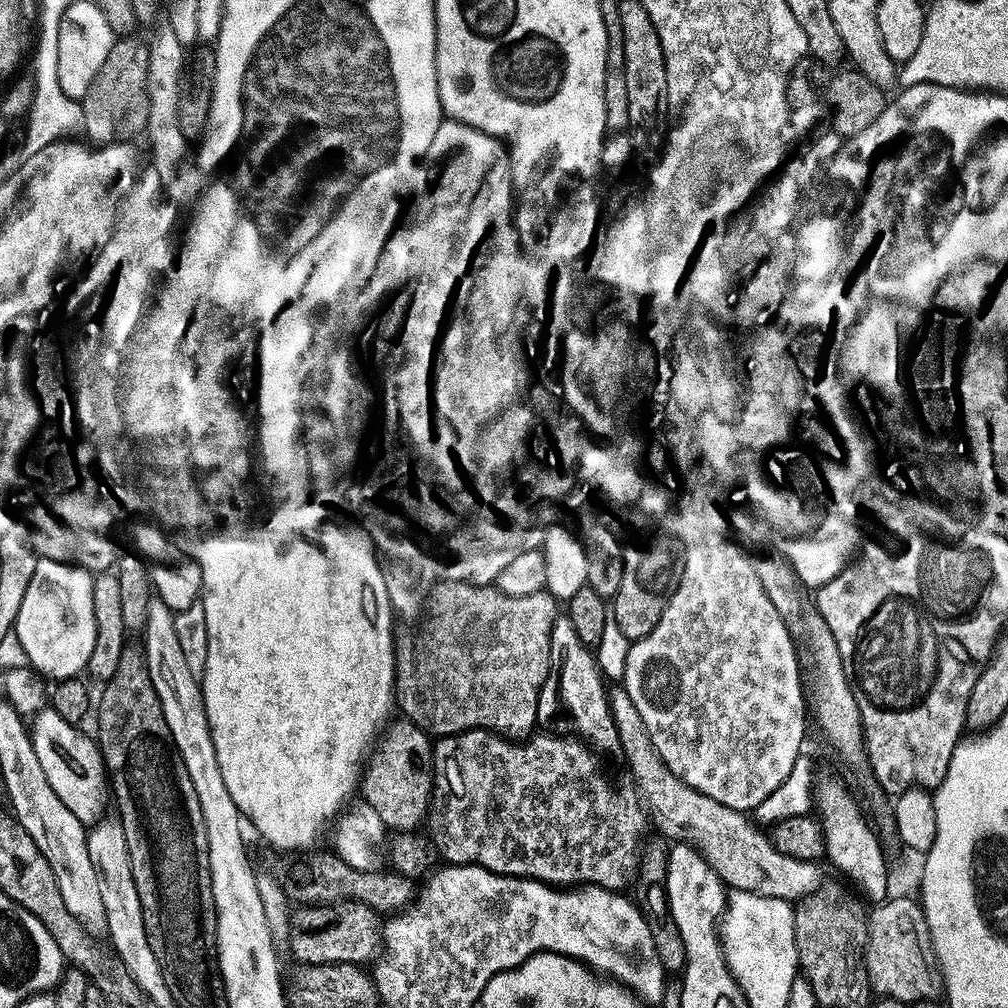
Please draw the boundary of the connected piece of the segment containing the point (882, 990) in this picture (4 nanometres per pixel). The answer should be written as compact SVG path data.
M893 895L871 909L868 917L868 948L864 951L864 969L868 972L868 983L871 984L873 993L901 1000L907 1006L914 1006L920 1000L933 999L932 991L938 988L937 977L936 980L932 977L934 960L930 955L928 923L923 907L913 897L912 900L908 896Z

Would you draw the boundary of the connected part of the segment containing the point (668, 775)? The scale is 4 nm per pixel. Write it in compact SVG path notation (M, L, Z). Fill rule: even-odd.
M612 686L607 689L607 695L608 706L618 726L620 752L628 759L628 768L632 771L631 783L661 837L692 845L720 875L725 885L738 892L753 892L759 896L798 902L820 888L822 877L819 863L782 854L765 833L763 836L755 828L757 825L751 819L747 820L749 817L745 813L724 806L684 784L654 750L650 734L646 726L642 726L642 718L634 702L630 702L630 694L626 694L623 686Z

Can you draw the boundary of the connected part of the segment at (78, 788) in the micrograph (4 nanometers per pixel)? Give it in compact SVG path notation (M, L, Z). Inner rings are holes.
M45 706L35 713L30 720L29 738L34 748L34 753L38 757L38 762L50 787L56 796L62 800L64 806L78 818L85 826L90 826L97 822L103 815L103 800L106 800L106 773L103 760L100 756L100 749L91 735L86 736L80 732L80 728L64 720L60 714L56 713L52 707Z

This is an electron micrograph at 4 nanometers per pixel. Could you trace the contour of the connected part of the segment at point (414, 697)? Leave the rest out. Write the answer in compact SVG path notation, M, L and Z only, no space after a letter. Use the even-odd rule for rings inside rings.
M441 579L433 587L426 597L426 615L419 625L420 633L416 636L413 644L404 644L395 649L395 675L394 704L400 708L405 717L417 724L429 737L439 738L441 736L453 736L459 732L469 732L472 728L485 728L487 732L497 733L505 738L524 738L529 735L530 729L536 724L536 702L541 685L548 677L548 669L552 666L552 655L550 654L550 634L552 626L558 615L558 601L555 596L543 590L526 597L515 597L504 594L495 586L486 584L471 584L465 580Z

